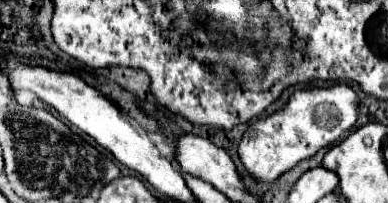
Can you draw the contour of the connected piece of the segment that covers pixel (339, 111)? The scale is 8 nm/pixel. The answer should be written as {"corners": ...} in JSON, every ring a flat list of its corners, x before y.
{"corners":[[345,84,299,90,289,98,287,106,281,112,257,120,247,128,237,148,239,160,257,182,275,182,297,162,311,158,317,150,337,142,345,132,353,128,357,114,357,94]]}

